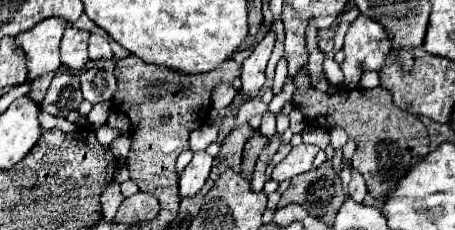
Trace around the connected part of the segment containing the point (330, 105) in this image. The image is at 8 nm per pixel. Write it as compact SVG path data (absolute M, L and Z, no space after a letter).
M313 20L305 32L307 42L307 64L295 74L293 102L299 104L305 122L311 126L321 126L325 130L341 126L349 138L355 140L357 152L353 156L353 168L365 178L367 190L375 200L385 200L399 184L399 180L409 172L417 156L429 154L429 138L419 116L397 108L391 100L389 90L383 86L373 90L349 90L343 86L333 86L325 80L321 62L325 54L319 50L319 34Z

